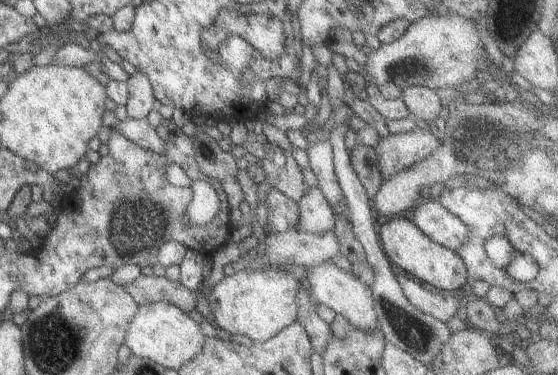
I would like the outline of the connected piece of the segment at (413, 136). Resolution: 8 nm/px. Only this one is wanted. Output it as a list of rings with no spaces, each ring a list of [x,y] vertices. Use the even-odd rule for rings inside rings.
[[[415,126],[404,133],[390,133],[381,137],[377,146],[373,147],[378,162],[378,171],[382,182],[392,174],[409,168],[409,165],[424,159],[431,154],[441,142],[429,129]]]

